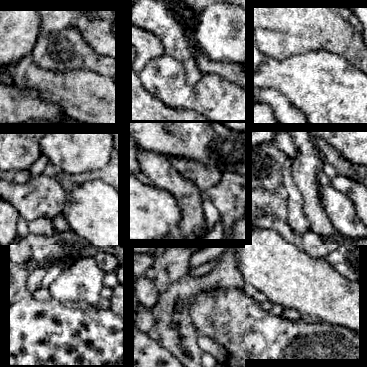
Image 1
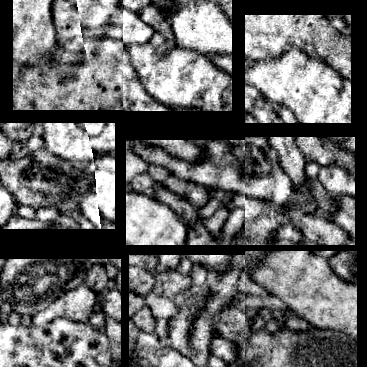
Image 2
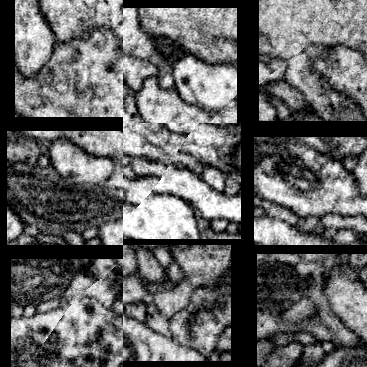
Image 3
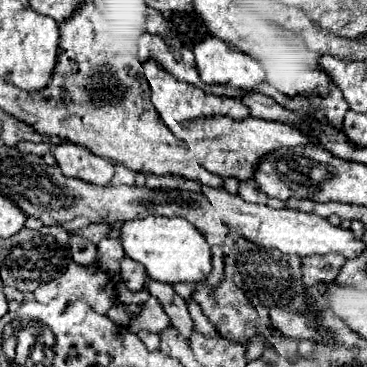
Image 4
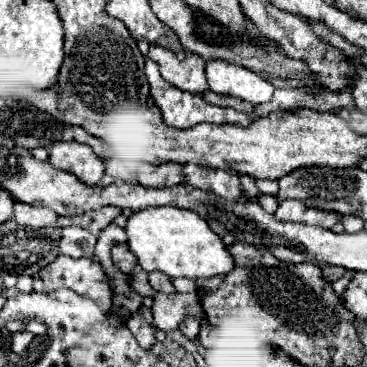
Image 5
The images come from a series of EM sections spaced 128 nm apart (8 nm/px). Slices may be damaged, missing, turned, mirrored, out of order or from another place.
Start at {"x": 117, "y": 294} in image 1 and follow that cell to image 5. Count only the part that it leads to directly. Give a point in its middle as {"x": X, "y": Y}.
{"x": 170, "y": 310}

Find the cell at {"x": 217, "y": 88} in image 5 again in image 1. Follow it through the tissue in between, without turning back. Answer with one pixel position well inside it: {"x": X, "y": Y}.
{"x": 225, "y": 33}

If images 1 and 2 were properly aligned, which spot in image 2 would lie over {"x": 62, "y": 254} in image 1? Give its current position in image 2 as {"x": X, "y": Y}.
{"x": 50, "y": 282}

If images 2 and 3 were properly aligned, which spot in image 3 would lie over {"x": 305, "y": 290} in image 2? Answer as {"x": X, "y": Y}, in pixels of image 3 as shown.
{"x": 336, "y": 298}

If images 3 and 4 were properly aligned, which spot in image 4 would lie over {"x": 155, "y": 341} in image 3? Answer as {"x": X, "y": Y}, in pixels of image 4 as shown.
{"x": 166, "y": 364}

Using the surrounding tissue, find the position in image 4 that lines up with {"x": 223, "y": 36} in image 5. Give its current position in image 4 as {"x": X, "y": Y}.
{"x": 219, "y": 27}

